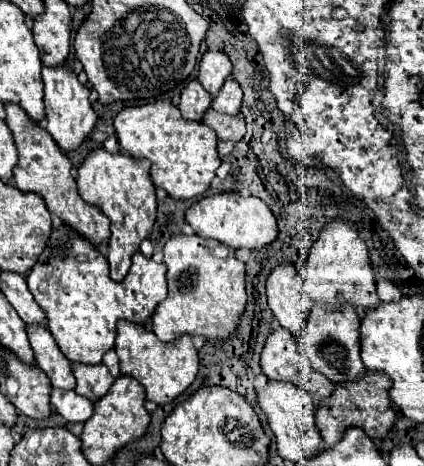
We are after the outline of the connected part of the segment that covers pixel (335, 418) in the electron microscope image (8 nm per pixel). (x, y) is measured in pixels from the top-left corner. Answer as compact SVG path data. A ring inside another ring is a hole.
M370 372L362 380L356 380L356 382L336 384L334 394L316 410L316 426L322 434L324 444L334 446L338 442L338 438L344 436L344 430L348 426L362 428L372 440L384 440L386 434L396 424L396 412L388 398L390 388L392 388L390 378L380 372Z

